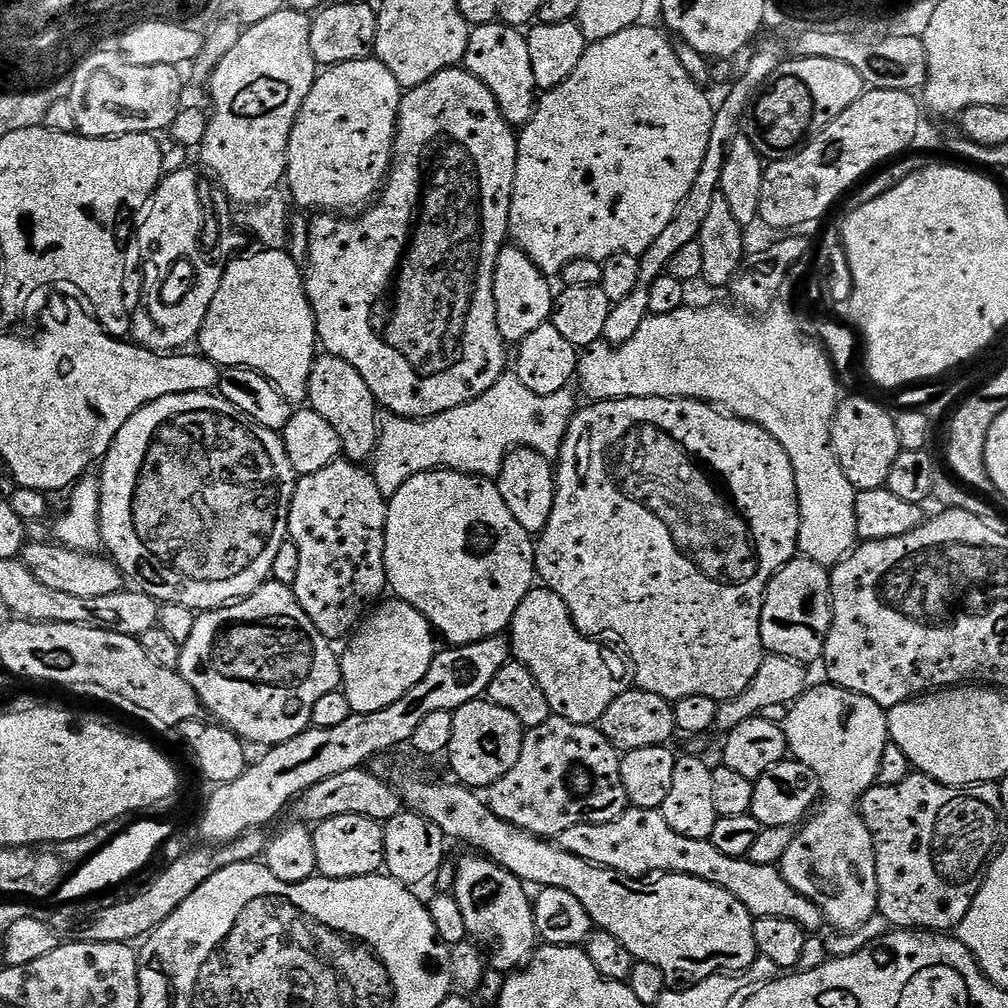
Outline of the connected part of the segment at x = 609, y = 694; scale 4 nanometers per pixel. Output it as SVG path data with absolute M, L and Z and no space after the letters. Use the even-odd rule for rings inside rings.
M534 586L529 590L514 614L510 625L511 632L511 655L522 666L526 666L530 674L534 674L538 686L542 686L546 694L546 702L552 708L553 716L561 716L575 724L595 725L602 718L602 714L606 714L606 706L610 706L610 702L614 702L618 694L625 692L626 684L612 677L612 668L604 661L604 656L596 645L599 643L595 639L583 636L576 629L566 602L562 602L562 598L554 594L554 590L543 586Z

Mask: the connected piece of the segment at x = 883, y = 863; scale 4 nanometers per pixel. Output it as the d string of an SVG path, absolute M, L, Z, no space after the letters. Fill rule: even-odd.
M909 774L905 780L898 782L898 786L873 786L860 798L858 811L864 817L864 824L872 835L874 854L876 855L876 873L878 874L878 902L876 903L879 915L896 930L923 930L926 932L939 932L948 934L955 930L966 918L966 910L974 902L984 881L984 873L998 848L1000 836L1000 790L995 783L970 784L967 788L952 788L949 784L939 784L923 774Z

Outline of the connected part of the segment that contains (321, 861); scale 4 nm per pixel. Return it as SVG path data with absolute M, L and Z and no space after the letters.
M346 814L315 825L312 845L317 873L331 880L377 875L384 868L384 826L381 821Z

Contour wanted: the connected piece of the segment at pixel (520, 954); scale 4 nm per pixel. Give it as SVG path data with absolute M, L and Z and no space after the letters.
M480 854L470 855L455 865L454 895L458 910L462 910L462 918L466 918L469 937L500 947L493 950L492 960L490 956L491 967L493 964L503 974L511 974L523 968L538 947L529 889L524 881L492 860Z

